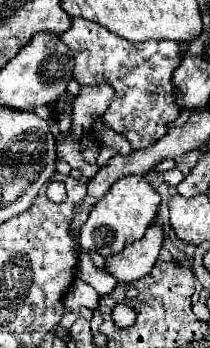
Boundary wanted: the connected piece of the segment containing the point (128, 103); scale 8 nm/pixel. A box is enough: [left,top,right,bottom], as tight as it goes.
[60,17,182,149]

